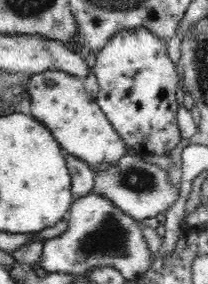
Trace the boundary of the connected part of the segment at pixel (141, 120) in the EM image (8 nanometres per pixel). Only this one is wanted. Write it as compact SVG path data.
M145 29L123 30L96 53L92 72L99 84L95 102L133 153L140 157L164 156L183 145L183 133L177 125L177 90L182 75L169 58L166 42Z

